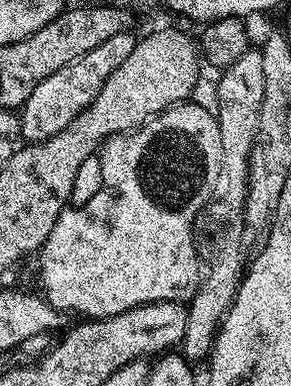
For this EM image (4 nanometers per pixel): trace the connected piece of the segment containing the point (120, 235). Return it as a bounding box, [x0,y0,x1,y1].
[39,101,221,321]

